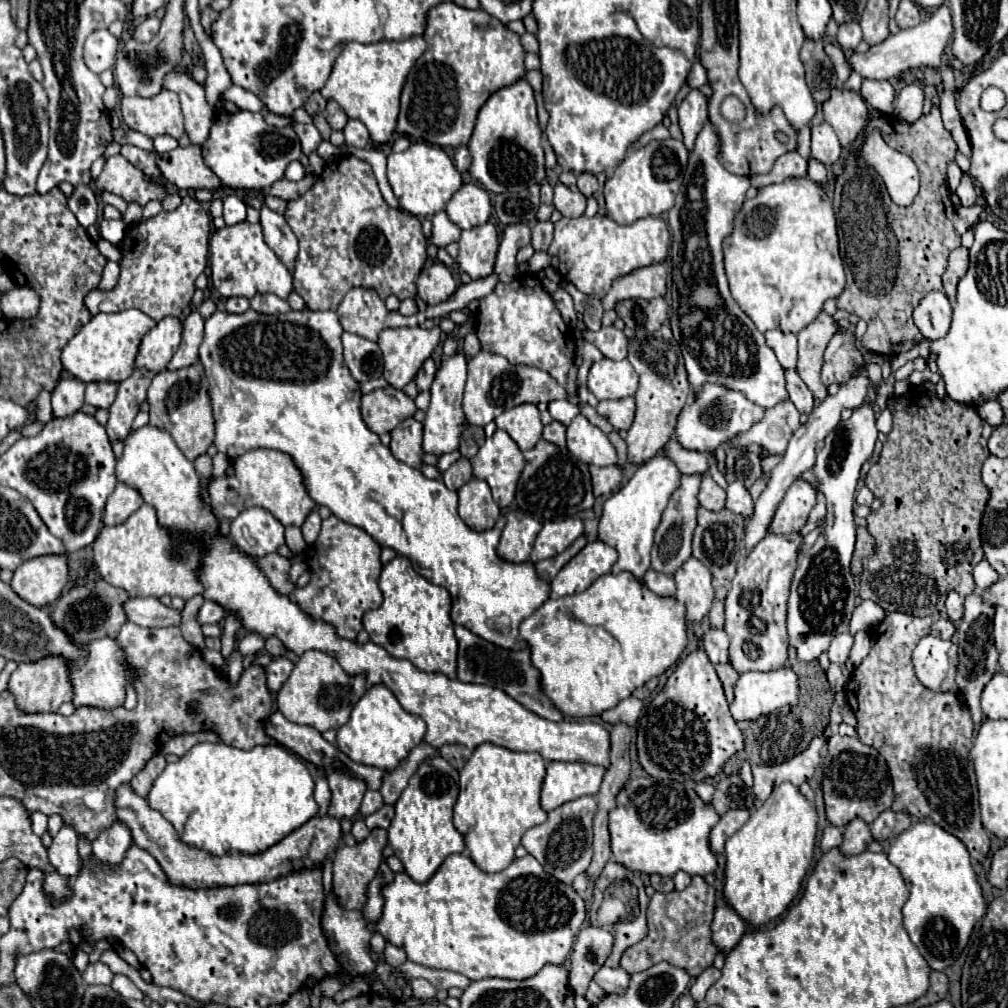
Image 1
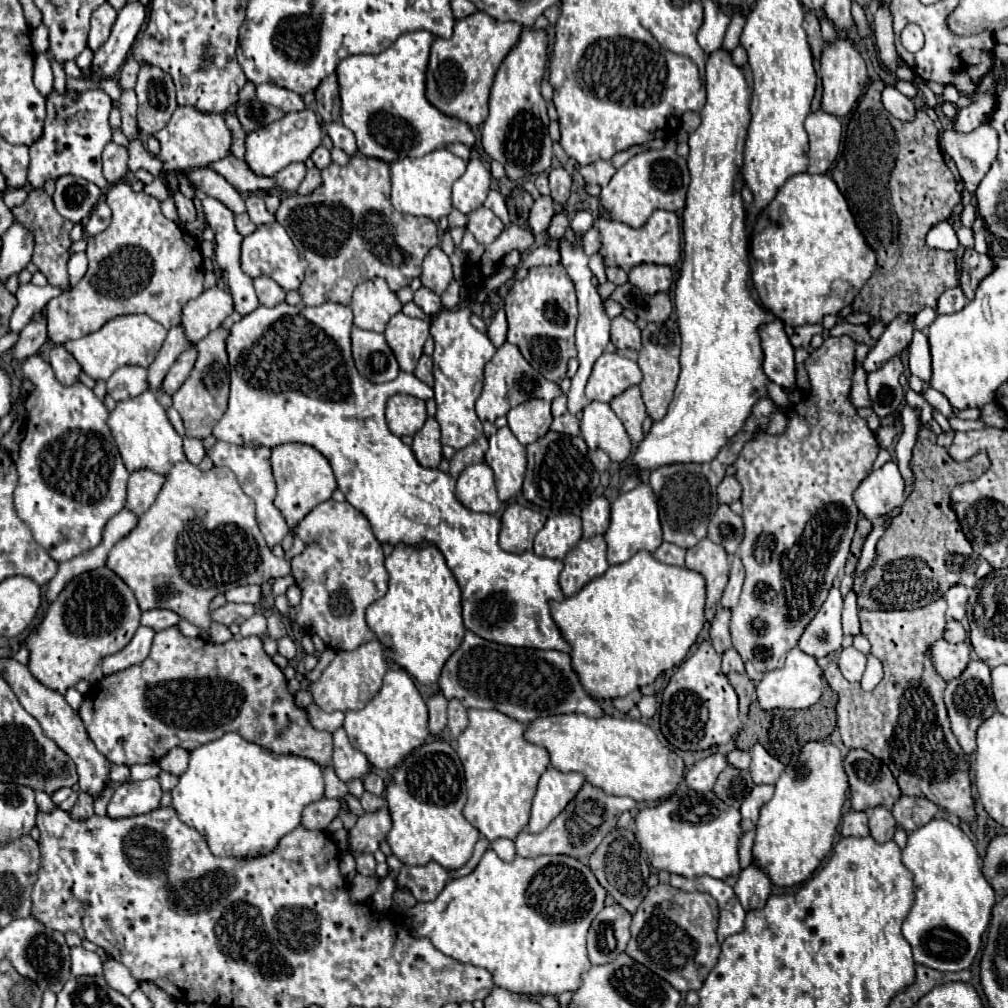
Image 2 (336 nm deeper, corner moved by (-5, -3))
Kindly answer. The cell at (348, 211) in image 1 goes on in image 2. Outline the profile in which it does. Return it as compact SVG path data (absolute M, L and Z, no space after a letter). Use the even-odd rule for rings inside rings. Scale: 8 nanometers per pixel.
M353 155L347 165L339 165L333 161L321 171L321 175L323 183L311 195L289 195L281 201L281 207L275 213L277 223L289 233L289 237L309 263L305 281L299 287L303 305L315 307L327 301L349 305L353 289L363 281L381 277L387 281L389 289L397 293L399 289L409 285L411 279L419 277L425 255L439 243L437 225L431 219L403 215L393 209L389 201L389 165L381 159Z

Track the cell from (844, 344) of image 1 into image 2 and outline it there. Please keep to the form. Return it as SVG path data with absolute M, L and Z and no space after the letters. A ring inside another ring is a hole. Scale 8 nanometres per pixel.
M847 335L827 337L805 361L811 393L789 413L787 431L771 437L755 437L745 443L733 465L737 469L735 479L743 487L741 517L745 523L745 539L739 547L739 555L745 565L745 583L739 605L731 611L731 637L735 651L745 663L747 675L755 683L761 681L767 671L779 669L785 663L787 653L797 645L801 631L825 601L829 587L839 579L841 567L845 567L849 557L849 545L859 515L851 495L871 473L879 453L875 433L849 403L855 349L857 343Z

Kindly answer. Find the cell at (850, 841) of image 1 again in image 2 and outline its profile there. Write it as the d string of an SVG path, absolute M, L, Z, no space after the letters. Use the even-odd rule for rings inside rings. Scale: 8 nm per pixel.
M875 807L869 813L869 835L877 841L877 843L885 843L893 839L895 833L895 819L891 815L889 809L885 807Z

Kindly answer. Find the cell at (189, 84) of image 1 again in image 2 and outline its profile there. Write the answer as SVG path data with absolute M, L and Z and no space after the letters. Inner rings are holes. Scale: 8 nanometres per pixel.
M233 153L225 155L219 161L213 161L209 165L213 171L217 171L219 175L223 175L235 189L239 189L241 193L253 193L253 191L273 191L275 189L275 181L271 177L259 177L253 175L253 171L249 171L245 161L239 161Z

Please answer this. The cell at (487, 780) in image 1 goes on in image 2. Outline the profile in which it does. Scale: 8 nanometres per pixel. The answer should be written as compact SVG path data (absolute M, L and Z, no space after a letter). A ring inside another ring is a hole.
M469 709L469 725L459 737L457 753L465 769L467 805L465 819L493 843L495 839L515 839L529 823L531 801L541 773L549 767L549 755L523 739L525 725L501 715L499 711Z

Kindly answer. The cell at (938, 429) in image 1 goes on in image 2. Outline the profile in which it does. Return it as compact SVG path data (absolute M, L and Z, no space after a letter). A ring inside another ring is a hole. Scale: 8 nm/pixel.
M923 427L917 435L917 443L913 447L913 459L911 459L911 469L915 473L915 489L913 493L905 499L901 515L895 517L889 525L889 529L883 533L883 537L877 541L877 557L871 565L871 569L855 579L855 591L857 591L857 605L861 609L919 609L925 607L945 595L945 591L953 585L965 585L965 587L975 587L977 577L975 569L979 563L979 555L971 549L971 543L965 539L957 513L953 511L951 505L951 491L955 485L977 479L991 467L991 461L987 453L977 453L971 459L963 463L955 463L947 449L937 445L937 435L929 429Z

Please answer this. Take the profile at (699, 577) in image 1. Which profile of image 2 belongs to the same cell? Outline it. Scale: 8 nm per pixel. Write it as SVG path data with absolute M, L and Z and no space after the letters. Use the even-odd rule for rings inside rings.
M703 539L695 547L687 549L685 563L687 563L687 569L697 571L705 577L707 609L715 607L719 603L719 599L727 587L727 579L729 579L729 561L727 561L725 549L709 539Z

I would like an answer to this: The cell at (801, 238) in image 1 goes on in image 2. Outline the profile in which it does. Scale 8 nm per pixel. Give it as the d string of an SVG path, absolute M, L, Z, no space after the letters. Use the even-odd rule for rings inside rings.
M799 173L799 175L793 175L781 189L779 193L775 195L775 199L757 215L755 219L755 225L753 225L753 231L751 231L751 239L749 239L749 251L751 251L751 281L753 281L753 287L759 295L759 303L761 307L765 307L769 313L773 313L777 319L781 319L783 323L791 325L791 327L801 327L801 325L813 325L813 323L821 323L825 315L837 315L843 307L851 305L853 299L861 293L863 285L867 283L867 279L873 275L877 263L873 259L873 251L867 247L865 239L861 239L861 233L857 231L857 225L855 225L855 219L845 203L845 197L839 193L837 185L833 183L831 177L827 175L809 175L809 173Z

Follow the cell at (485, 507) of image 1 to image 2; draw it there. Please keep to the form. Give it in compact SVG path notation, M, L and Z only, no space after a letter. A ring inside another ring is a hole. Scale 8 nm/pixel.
M475 463L467 467L457 479L457 499L475 513L497 513L501 501L497 499L493 471L487 463Z

